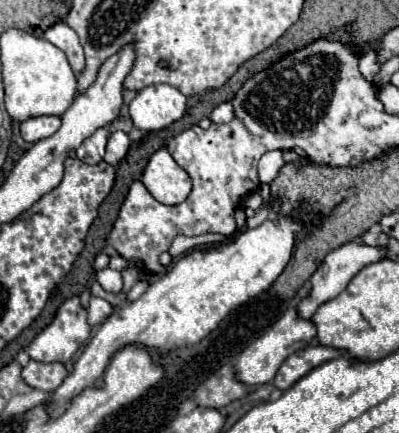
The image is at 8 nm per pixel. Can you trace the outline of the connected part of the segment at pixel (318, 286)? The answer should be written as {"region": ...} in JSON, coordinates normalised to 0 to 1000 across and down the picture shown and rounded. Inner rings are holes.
{"region":[[[895,559],[860,564],[860,568],[850,568],[845,577],[825,582],[825,587],[815,591],[815,600],[805,605],[805,614],[789,624],[789,633],[779,637],[779,647],[774,647],[779,670],[774,670],[774,679],[769,679],[764,688],[754,688],[754,697],[744,702],[744,725],[749,725],[759,739],[774,739],[774,734],[794,721],[794,711],[799,711],[810,697],[820,697],[820,693],[840,688],[845,679],[855,679],[855,674],[870,665],[870,656],[880,651],[880,642],[885,642],[910,614],[935,610],[935,605],[945,605],[945,600],[955,600],[955,596],[960,596],[960,577],[955,577],[955,573],[905,568],[905,564],[895,564]]]}

